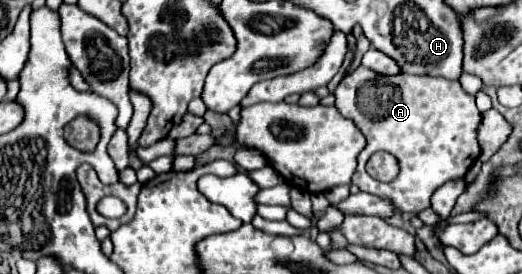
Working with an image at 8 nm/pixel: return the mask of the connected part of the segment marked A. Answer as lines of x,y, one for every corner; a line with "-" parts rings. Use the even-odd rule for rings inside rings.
358,66
344,76
334,96
338,112
350,118
368,142
358,154
358,168
352,176
352,184
362,192
390,200
400,212
418,214
430,208
432,194
442,184
466,176
480,154
476,126
482,116
474,104
474,96
464,92
458,80
402,72
396,76
382,76
-
378,150
390,152
398,160
400,172
392,182
378,182
366,172
366,162

